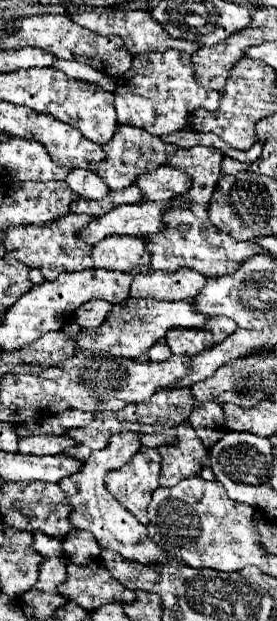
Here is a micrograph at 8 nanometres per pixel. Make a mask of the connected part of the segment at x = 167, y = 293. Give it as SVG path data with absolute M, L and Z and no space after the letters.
M151 270L149 274L141 274L131 284L131 298L155 298L155 300L189 300L201 292L205 286L205 276L193 270L177 270L177 274L161 274L161 270Z

